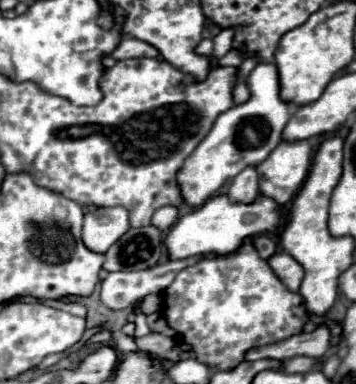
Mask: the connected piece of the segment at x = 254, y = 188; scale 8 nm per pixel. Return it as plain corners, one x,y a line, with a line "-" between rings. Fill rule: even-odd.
254,166
244,168
236,178
232,178
228,198
236,204
250,204
258,198
258,174

